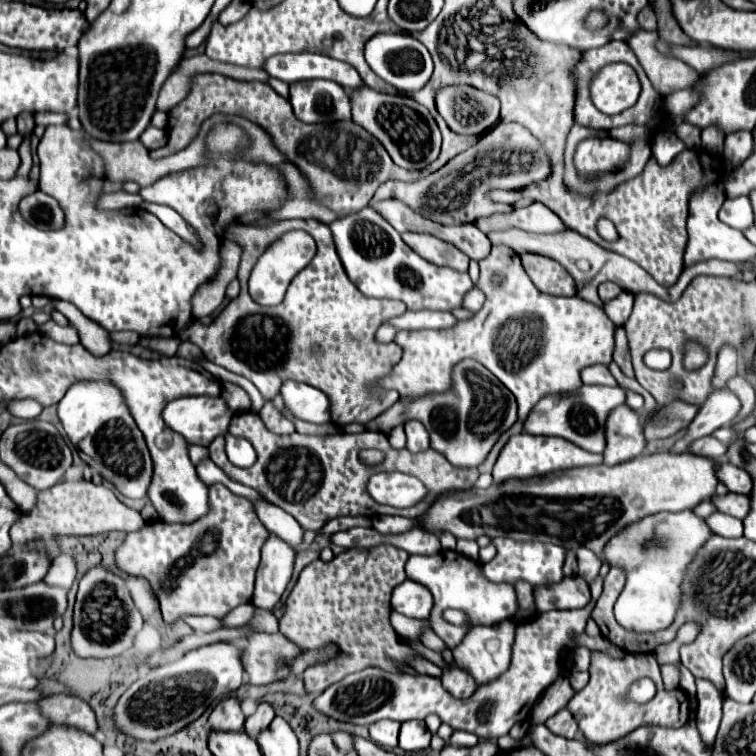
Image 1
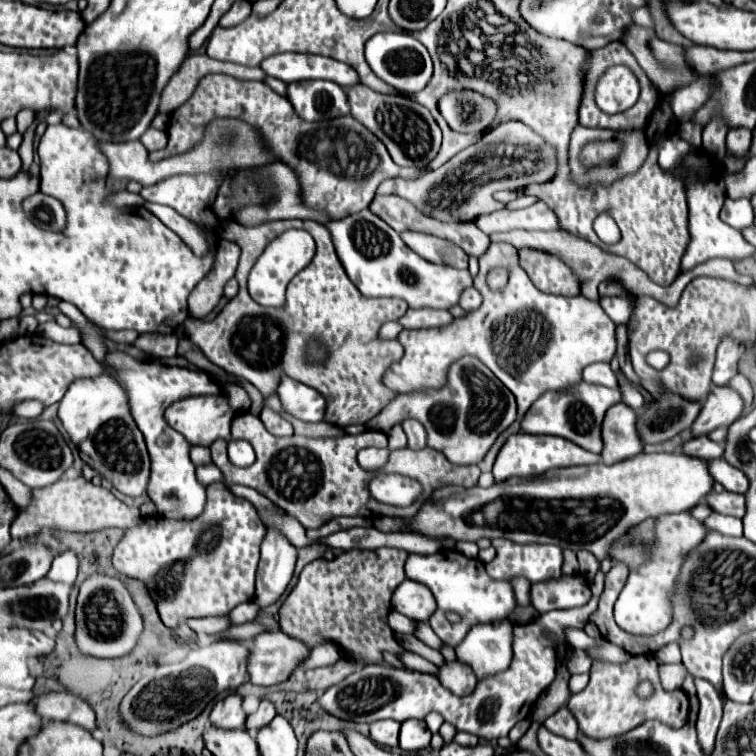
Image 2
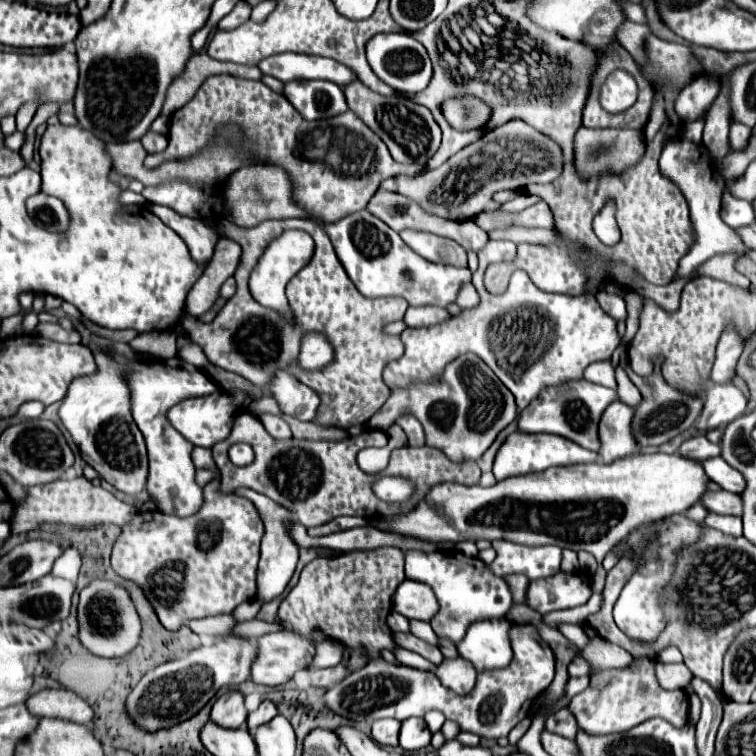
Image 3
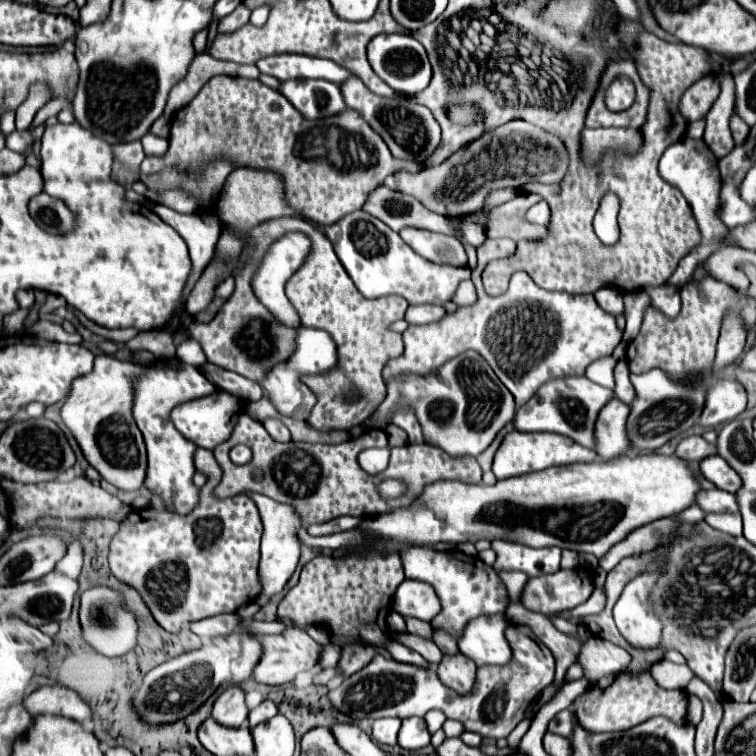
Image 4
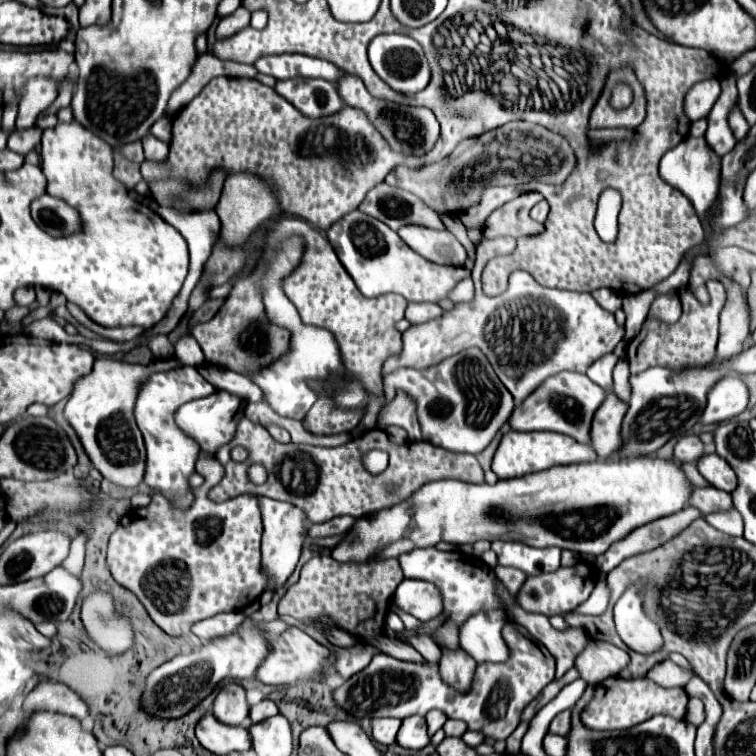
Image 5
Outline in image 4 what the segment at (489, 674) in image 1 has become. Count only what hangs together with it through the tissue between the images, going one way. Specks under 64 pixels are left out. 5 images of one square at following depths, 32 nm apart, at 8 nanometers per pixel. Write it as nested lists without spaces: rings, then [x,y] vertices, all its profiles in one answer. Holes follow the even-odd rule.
[[[478,616],[470,620],[464,626],[464,636],[458,640],[460,652],[472,658],[476,666],[508,664],[512,652],[504,638],[506,626],[506,616]]]

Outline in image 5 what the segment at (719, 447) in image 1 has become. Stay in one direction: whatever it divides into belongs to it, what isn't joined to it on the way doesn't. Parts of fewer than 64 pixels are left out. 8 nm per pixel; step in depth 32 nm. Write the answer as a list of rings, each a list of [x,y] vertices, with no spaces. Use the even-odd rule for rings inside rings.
[[[694,434],[682,436],[674,446],[674,460],[680,462],[696,462],[702,454],[704,454],[704,444]]]

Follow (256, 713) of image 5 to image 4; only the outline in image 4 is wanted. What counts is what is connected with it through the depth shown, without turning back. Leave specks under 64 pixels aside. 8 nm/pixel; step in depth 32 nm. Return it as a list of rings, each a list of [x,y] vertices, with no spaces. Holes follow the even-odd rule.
[[[264,700],[262,704],[258,704],[256,708],[252,708],[252,710],[250,710],[248,720],[250,720],[250,726],[256,726],[256,724],[260,724],[260,722],[270,720],[270,718],[272,718],[272,716],[276,716],[276,714],[278,714],[276,704],[274,704],[272,700]]]

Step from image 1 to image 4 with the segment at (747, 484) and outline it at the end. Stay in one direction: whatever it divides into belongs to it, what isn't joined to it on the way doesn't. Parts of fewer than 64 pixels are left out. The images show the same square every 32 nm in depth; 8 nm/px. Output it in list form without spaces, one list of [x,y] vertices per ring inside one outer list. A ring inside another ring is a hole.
[[[708,456],[708,460],[702,460],[700,472],[706,480],[710,480],[720,490],[736,492],[740,488],[740,476],[720,456]]]

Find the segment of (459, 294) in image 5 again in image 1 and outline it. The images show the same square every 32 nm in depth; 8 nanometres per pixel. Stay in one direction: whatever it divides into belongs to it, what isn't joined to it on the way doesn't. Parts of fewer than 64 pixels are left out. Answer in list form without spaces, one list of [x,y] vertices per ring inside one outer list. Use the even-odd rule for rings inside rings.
[[[472,288],[468,294],[464,294],[464,308],[478,312],[478,308],[484,304],[484,294],[478,288]]]

